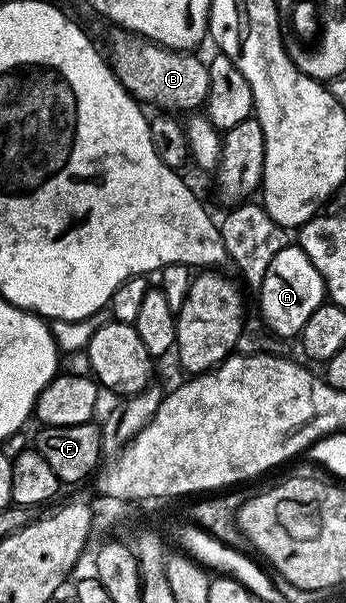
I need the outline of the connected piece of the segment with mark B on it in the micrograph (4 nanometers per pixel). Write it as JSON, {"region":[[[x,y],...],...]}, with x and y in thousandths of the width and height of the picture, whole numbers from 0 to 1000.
{"region":[[[324,46],[324,55],[309,61],[309,75],[321,80],[315,86],[315,106],[332,121],[335,131],[379,153],[382,161],[405,171],[428,176],[462,174],[471,184],[517,184],[506,181],[552,181],[540,184],[575,184],[595,176],[598,159],[604,158],[604,118],[601,103],[584,101],[552,85],[526,81],[480,81],[471,75],[451,75],[422,65],[399,65],[393,60],[341,46]]]}

